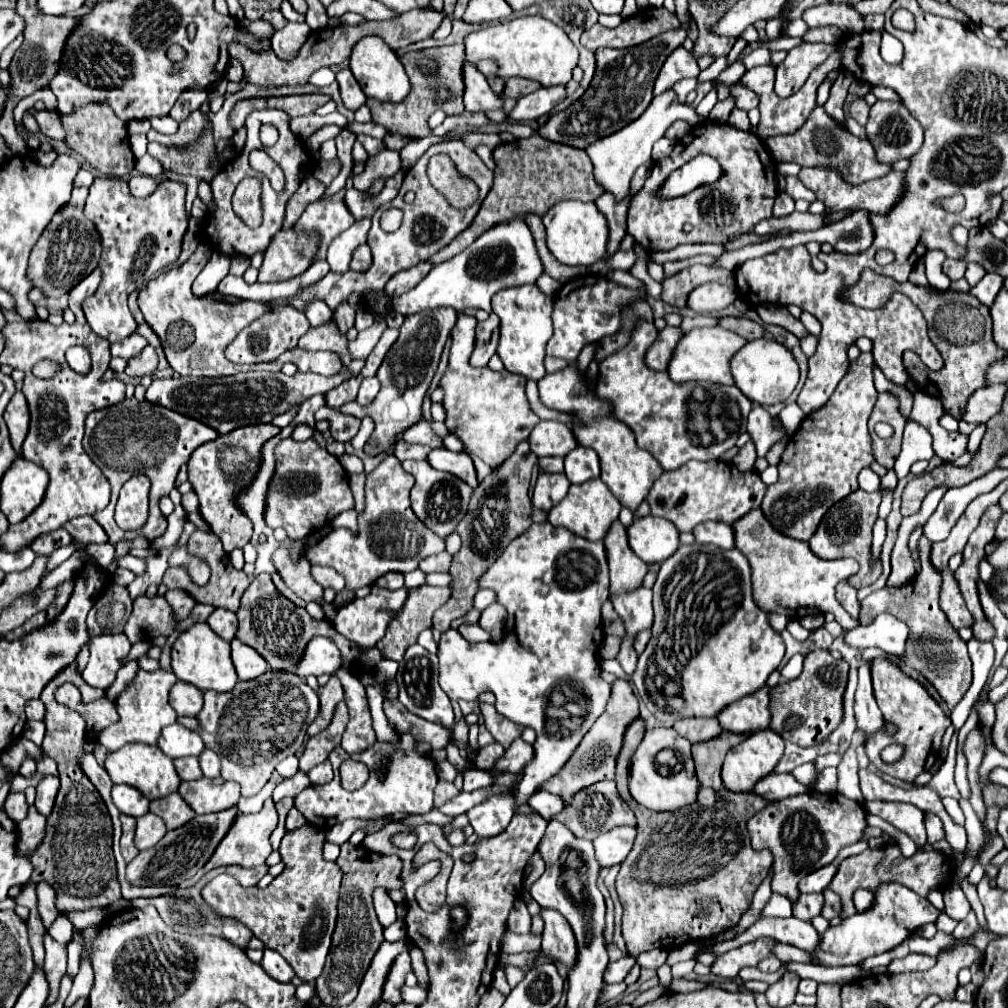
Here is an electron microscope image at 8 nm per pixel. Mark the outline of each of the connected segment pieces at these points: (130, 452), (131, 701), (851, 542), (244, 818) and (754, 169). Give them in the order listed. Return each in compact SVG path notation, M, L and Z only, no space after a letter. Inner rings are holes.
M135 397L123 399L117 405L111 405L107 409L93 411L87 417L85 423L85 439L83 439L83 449L95 461L95 465L103 471L103 475L109 479L113 493L111 493L111 503L101 511L95 513L93 519L105 529L109 543L119 543L123 539L135 539L139 535L145 535L147 539L161 537L167 529L167 519L163 519L159 511L159 497L169 495L169 491L175 487L175 477L191 457L191 453L207 443L217 439L217 431L191 419L185 415L179 415L171 409L165 409L161 405L153 405L149 401L137 401ZM131 475L147 475L151 481L151 497L149 497L149 517L147 523L139 531L123 531L117 527L113 519L113 509L118 501L119 489Z
M163 669L139 671L139 675L135 675L135 679L131 681L131 687L127 687L127 691L123 691L123 695L119 695L119 699L115 699L119 721L113 723L111 727L105 727L103 731L99 731L99 735L97 735L99 745L107 747L109 751L117 751L127 743L155 745L157 737L161 735L161 729L177 721L177 715L167 701L169 689L175 683L177 683L177 677L171 671L163 671Z
M857 489L855 493L841 499L839 503L835 503L827 511L827 515L821 519L815 535L809 539L811 551L821 559L853 557L853 559L859 561L859 565L861 565L859 573L849 579L855 589L873 585L881 575L881 561L879 559L873 561L873 557L871 557L871 529L873 529L873 523L877 521L879 503L881 503L879 493L865 493L865 491Z
M267 799L263 809L259 813L247 815L247 813L239 813L235 817L235 823L229 827L227 835L223 837L223 841L219 843L219 847L215 849L213 857L209 859L209 863L197 873L197 877L201 877L205 871L213 869L213 867L221 867L221 865L241 865L241 867L257 867L263 865L267 861L267 857L271 855L273 847L269 843L269 835L273 833L273 829L277 827L277 811L275 811L275 803L273 799Z
M701 121L699 125L695 125L681 141L675 143L673 153L655 163L651 177L645 181L643 189L639 193L633 195L633 199L629 201L629 211L627 211L627 233L633 235L633 239L637 239L647 251L669 251L681 243L725 243L731 241L747 231L751 231L755 227L755 223L759 223L761 219L769 219L773 213L773 203L775 203L775 161L771 159L769 153L765 153L765 145L749 131L739 131L727 123L711 123L711 121ZM699 153L707 153L711 157L715 157L721 167L725 169L725 177L715 183L715 185L701 185L695 191L683 195L683 197L675 197L675 199L657 199L657 189L661 187L661 181L665 181L675 169L679 169L681 165L685 165L689 159L697 157ZM689 223L693 227L691 233L683 233L681 227Z

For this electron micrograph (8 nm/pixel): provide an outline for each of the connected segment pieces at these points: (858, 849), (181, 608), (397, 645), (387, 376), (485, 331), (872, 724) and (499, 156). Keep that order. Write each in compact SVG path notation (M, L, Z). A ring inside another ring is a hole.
M860 841L855 844L852 844L850 846L845 847L840 851L840 853L837 856L836 862L841 862L843 859L859 854L863 851L865 851L867 848L869 848L869 844L867 841Z
M181 589L167 591L167 593L165 593L165 599L167 599L167 603L169 603L171 609L173 609L175 621L183 621L183 619L191 613L191 609L193 609L193 605L195 605L195 601L193 601L185 591L181 591Z
M423 585L423 587L411 589L401 615L397 615L391 621L385 637L377 643L381 653L387 659L401 661L405 651L407 651L407 647L417 641L419 633L423 629L431 629L433 627L433 613L443 603L447 603L449 597L451 597L451 589L449 587Z
M435 309L435 311L423 311L405 317L401 325L401 335L395 341L395 345L385 355L377 377L381 381L381 391L377 393L377 399L367 406L361 406L356 401L349 402L339 408L345 414L352 415L359 419L371 417L375 423L375 429L365 443L365 453L375 457L379 453L387 453L395 443L397 435L405 433L409 427L417 425L423 419L421 413L421 401L427 393L431 379L437 371L437 363L443 353L443 345L455 327L457 311L455 309ZM421 317L421 319L417 319Z
M493 313L493 315L489 315L489 319L487 321L481 321L481 323L477 323L477 347L481 347L481 345L485 345L485 343L489 343L489 339L491 339L491 333L493 333L493 329L499 325L499 317Z
M867 661L859 667L859 687L855 693L855 719L857 719L857 727L863 729L867 733L867 737L873 735L875 731L887 727L887 723L883 721L883 715L877 707L877 701L873 697L871 661Z
M533 133L527 139L515 139L513 143L501 143L493 149L495 157L495 179L493 187L481 203L479 213L475 215L471 227L457 235L447 247L431 257L431 263L443 263L469 247L483 231L491 229L495 223L509 221L513 217L525 217L527 213L545 215L555 203L579 199L595 201L603 195L603 187L597 185L593 177L593 163L585 151L573 149L561 143L553 143Z

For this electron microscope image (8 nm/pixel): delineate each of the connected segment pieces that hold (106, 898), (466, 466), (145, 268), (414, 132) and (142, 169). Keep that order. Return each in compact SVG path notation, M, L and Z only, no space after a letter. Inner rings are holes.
M75 663L61 671L41 693L41 701L47 707L45 713L45 739L43 739L43 749L57 759L59 763L59 777L61 777L61 787L53 805L51 815L47 817L47 833L41 845L33 853L21 853L27 857L33 865L33 875L29 883L51 883L55 887L55 907L59 913L69 913L69 911L87 911L93 907L109 907L111 903L121 899L121 889L117 881L117 871L115 871L115 857L113 857L113 827L111 819L107 813L105 803L101 801L97 789L91 785L91 781L81 773L77 767L77 755L83 751L83 739L85 739L85 719L77 713L71 711L69 707L61 705L55 699L55 691L63 683L73 683L79 687L81 695L85 699L97 699L103 697L103 689L95 689L83 681L83 677L75 671Z
M431 449L429 455L427 455L427 461L429 461L431 467L445 471L445 473L453 473L455 477L463 479L471 487L477 487L475 467L473 467L471 457L465 451L453 453L453 451L447 451L447 449Z
M101 177L89 187L85 217L91 219L101 233L103 253L99 267L103 281L99 291L83 303L83 311L91 329L103 339L115 343L135 333L137 323L127 307L129 293L145 287L159 271L179 259L181 241L187 231L185 189L185 183L165 179L151 197L137 199L129 193L129 185L123 179Z
M451 45L451 47L431 47L423 51L411 51L401 57L401 63L409 75L411 91L403 103L387 103L379 99L367 99L367 107L371 109L373 121L383 125L391 133L401 133L409 137L427 137L431 131L427 129L427 119L437 111L445 111L447 115L463 113L463 61L465 61L465 47Z
M145 153L141 159L136 159L135 169L137 173L147 175L147 177L157 177L163 173L163 165L157 159L153 159L149 153Z

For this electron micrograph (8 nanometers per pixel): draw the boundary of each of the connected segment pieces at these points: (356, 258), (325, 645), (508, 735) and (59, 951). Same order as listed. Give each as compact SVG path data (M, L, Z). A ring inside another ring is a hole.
M359 245L359 247L353 251L353 257L351 257L351 269L353 269L353 271L367 271L371 264L372 254L370 247L367 247L367 245Z
M315 637L311 643L307 643L307 651L303 653L303 659L299 659L297 675L309 677L309 675L333 675L341 667L341 655L339 649L331 639Z
M481 703L479 709L481 709L483 717L485 717L485 727L491 731L491 735L495 737L495 741L499 741L503 747L509 747L517 737L521 737L523 725L513 723L507 717L499 715L493 705Z
M45 935L45 979L49 983L49 997L45 1005L53 1005L59 997L59 983L67 969L67 949L51 939L51 935Z

